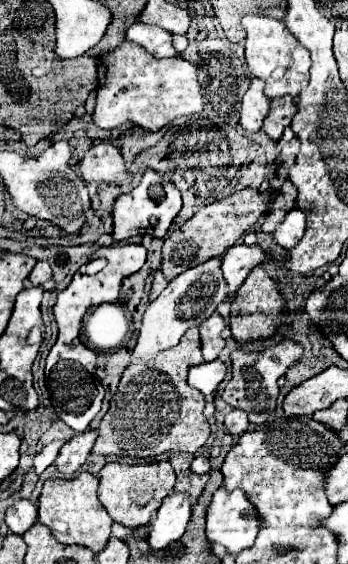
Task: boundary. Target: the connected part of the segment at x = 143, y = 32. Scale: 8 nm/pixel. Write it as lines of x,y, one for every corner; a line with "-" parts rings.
134,22
128,28
126,38
140,44
142,48
146,48
156,58
170,58
170,56
178,54
172,46
172,34
164,28
158,28
158,26

